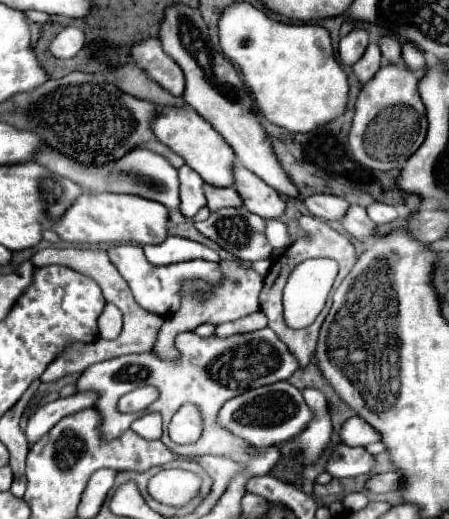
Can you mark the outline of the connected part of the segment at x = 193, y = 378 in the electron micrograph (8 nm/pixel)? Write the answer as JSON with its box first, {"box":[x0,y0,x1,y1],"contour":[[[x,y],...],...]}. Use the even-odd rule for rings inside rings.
{"box":[77,329,297,477],"contour":[[[259,329],[253,333],[245,335],[233,335],[227,339],[217,339],[217,337],[207,337],[201,339],[195,333],[179,333],[175,337],[175,347],[181,351],[179,361],[163,361],[155,357],[153,353],[139,353],[139,355],[121,355],[109,361],[101,361],[91,365],[79,379],[77,379],[77,391],[93,391],[97,393],[97,403],[93,405],[99,415],[101,415],[101,441],[113,441],[117,439],[123,431],[129,429],[129,425],[143,417],[145,413],[161,413],[163,417],[163,437],[161,441],[177,455],[221,455],[235,459],[245,465],[245,471],[249,471],[253,477],[257,475],[267,475],[269,469],[281,459],[279,447],[269,447],[269,449],[257,449],[259,455],[249,455],[247,447],[251,447],[247,441],[237,439],[223,427],[215,423],[217,413],[221,405],[241,393],[245,393],[249,387],[263,387],[269,383],[277,383],[283,379],[289,379],[297,369],[297,359],[289,353],[287,345],[277,339],[277,335],[271,329]],[[135,385],[153,385],[159,389],[159,399],[151,403],[145,411],[141,413],[119,413],[115,407],[115,401],[123,397],[125,393],[133,391]],[[183,403],[197,403],[203,419],[203,433],[201,437],[191,443],[191,445],[177,445],[169,439],[167,435],[167,425],[171,417],[177,413],[177,409]]]}

